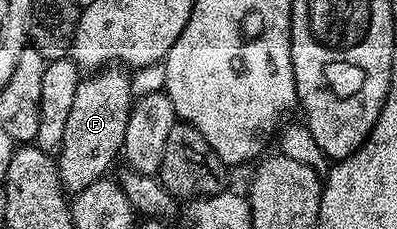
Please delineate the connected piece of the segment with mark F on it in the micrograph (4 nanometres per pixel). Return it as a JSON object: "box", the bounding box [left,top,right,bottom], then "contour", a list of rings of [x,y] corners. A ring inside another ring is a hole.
{"box":[56,65,135,193],"contour":[[[107,65],[81,80],[76,89],[76,97],[72,100],[72,110],[68,113],[67,128],[64,129],[64,141],[58,150],[56,162],[58,176],[62,182],[62,190],[67,193],[77,193],[88,189],[97,179],[103,178],[106,171],[122,155],[124,145],[124,133],[128,129],[128,117],[130,109],[135,102],[135,92],[130,92],[130,79],[125,75],[127,72],[118,65]]]}

